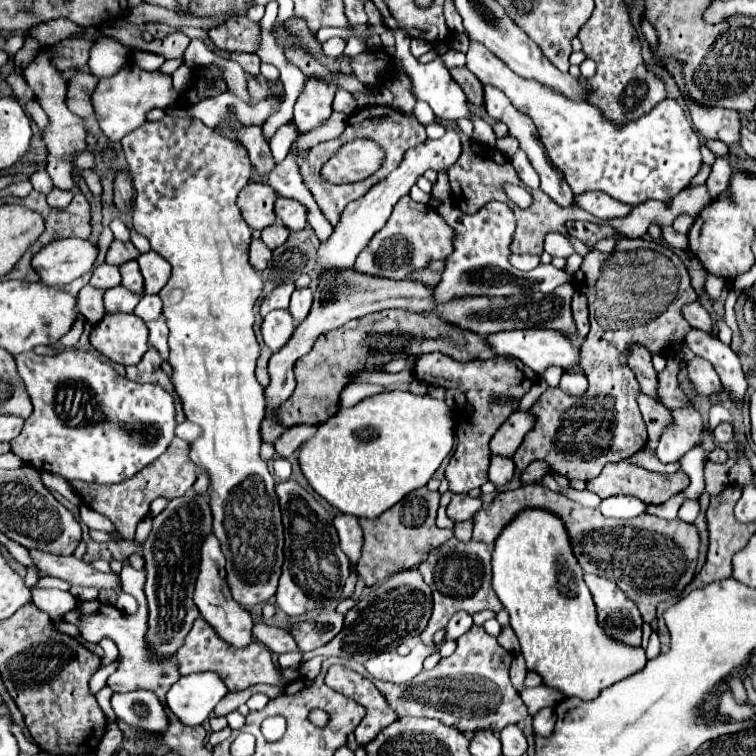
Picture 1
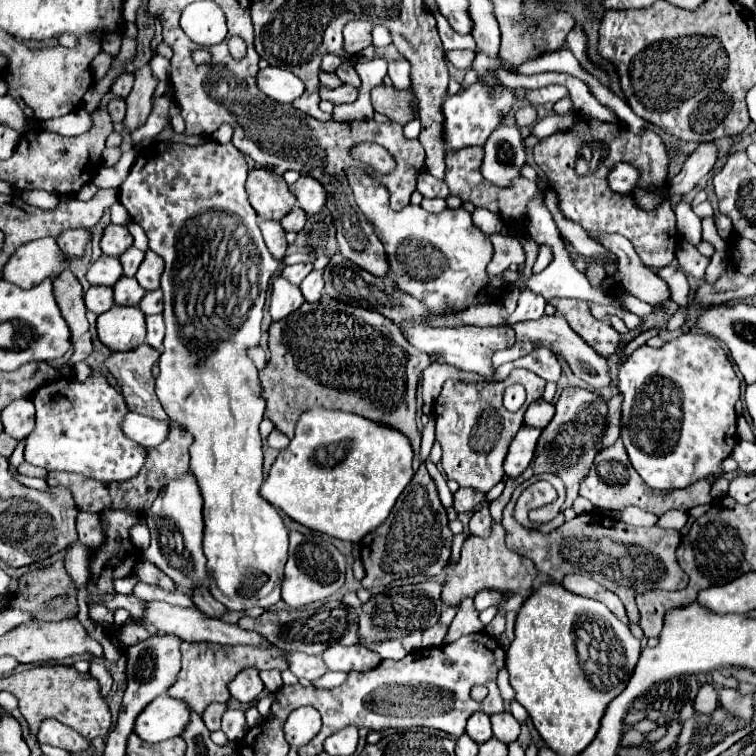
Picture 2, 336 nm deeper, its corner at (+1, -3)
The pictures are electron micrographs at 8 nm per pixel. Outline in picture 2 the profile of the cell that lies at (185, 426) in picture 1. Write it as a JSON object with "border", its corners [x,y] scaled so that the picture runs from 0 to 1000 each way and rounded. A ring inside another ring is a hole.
{"border":[[[168,546],[160,557],[160,570],[189,591],[205,591],[224,573],[224,562],[218,557],[208,557],[184,546]]]}

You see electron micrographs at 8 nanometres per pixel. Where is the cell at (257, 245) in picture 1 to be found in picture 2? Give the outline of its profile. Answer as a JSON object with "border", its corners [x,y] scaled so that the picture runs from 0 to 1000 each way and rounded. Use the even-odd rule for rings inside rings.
{"border":[[[345,292],[343,295],[345,300],[345,308],[348,308],[348,316],[358,332],[358,337],[364,343],[374,343],[377,340],[377,329],[380,329],[380,316],[377,316],[377,306],[372,300],[369,292]]]}

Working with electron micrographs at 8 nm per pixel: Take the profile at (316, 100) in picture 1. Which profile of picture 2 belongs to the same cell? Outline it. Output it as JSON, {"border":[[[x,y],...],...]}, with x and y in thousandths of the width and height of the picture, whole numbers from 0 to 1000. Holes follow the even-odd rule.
{"border":[[[361,86],[343,91],[340,115],[345,123],[351,123],[366,136],[385,136],[388,131],[398,128],[403,120],[403,110],[398,110],[393,99]]]}

